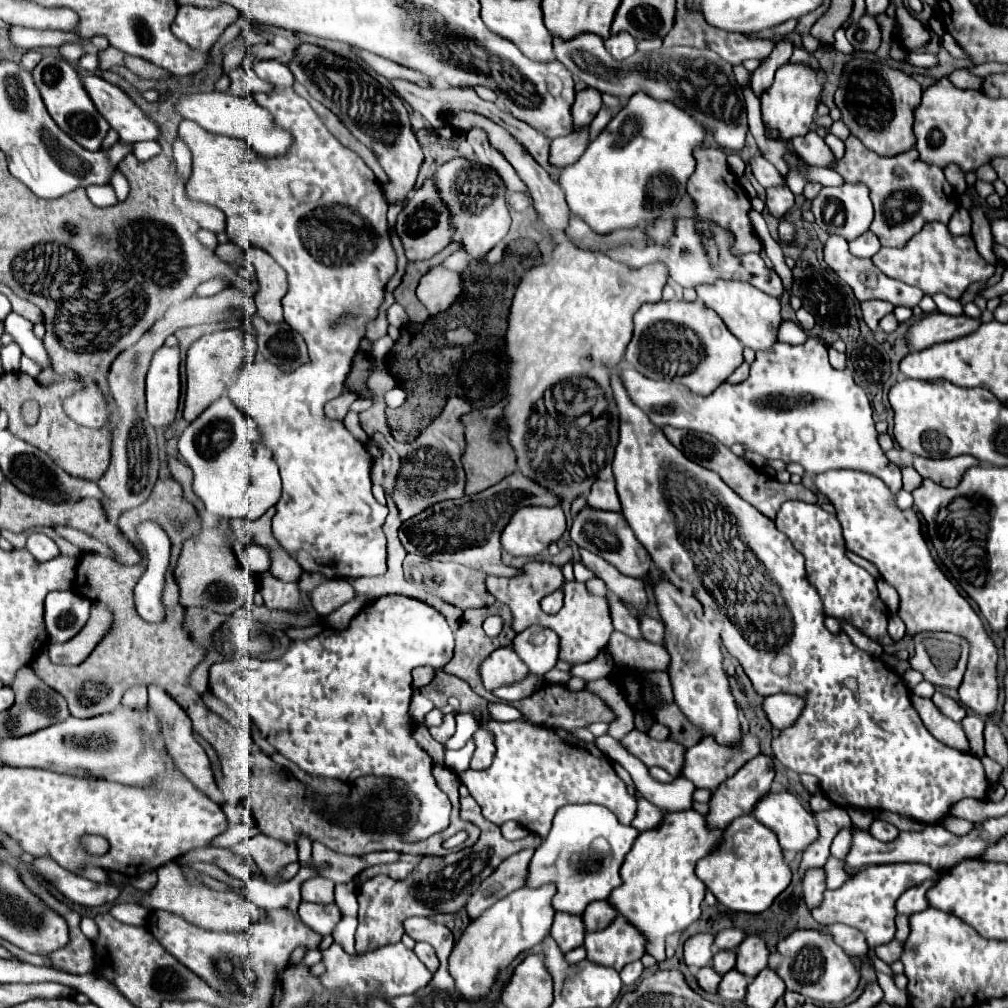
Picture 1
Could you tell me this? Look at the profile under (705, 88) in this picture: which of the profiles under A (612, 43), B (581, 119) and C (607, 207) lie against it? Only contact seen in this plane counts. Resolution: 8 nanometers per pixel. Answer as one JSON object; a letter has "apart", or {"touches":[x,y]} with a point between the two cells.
{"A":{"touches":[613,57]},"B":{"touches":[595,87]},"C":{"touches":[671,102]}}

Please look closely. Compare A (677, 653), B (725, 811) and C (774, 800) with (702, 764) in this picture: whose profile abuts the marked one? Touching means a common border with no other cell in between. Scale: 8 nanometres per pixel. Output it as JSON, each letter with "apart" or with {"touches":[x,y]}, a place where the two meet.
{"A":{"touches":[724,743]},"B":{"touches":[737,771]},"C":"apart"}

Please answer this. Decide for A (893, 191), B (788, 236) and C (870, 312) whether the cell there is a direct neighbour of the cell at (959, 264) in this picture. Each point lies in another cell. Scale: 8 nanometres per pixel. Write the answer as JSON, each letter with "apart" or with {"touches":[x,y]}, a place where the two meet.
{"A":{"touches":[914,234]},"B":"apart","C":"apart"}

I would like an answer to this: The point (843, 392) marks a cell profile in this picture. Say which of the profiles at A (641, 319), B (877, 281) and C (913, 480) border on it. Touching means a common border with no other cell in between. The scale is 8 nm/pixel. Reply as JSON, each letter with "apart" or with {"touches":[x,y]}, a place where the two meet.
{"A":{"touches":[691,389]},"B":"apart","C":{"touches":[902,477]}}

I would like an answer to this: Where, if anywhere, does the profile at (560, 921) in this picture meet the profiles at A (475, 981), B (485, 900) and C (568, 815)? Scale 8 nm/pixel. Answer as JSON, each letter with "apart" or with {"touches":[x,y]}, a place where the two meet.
{"A":{"touches":[552,924]},"B":"apart","C":{"touches":[569,912]}}

